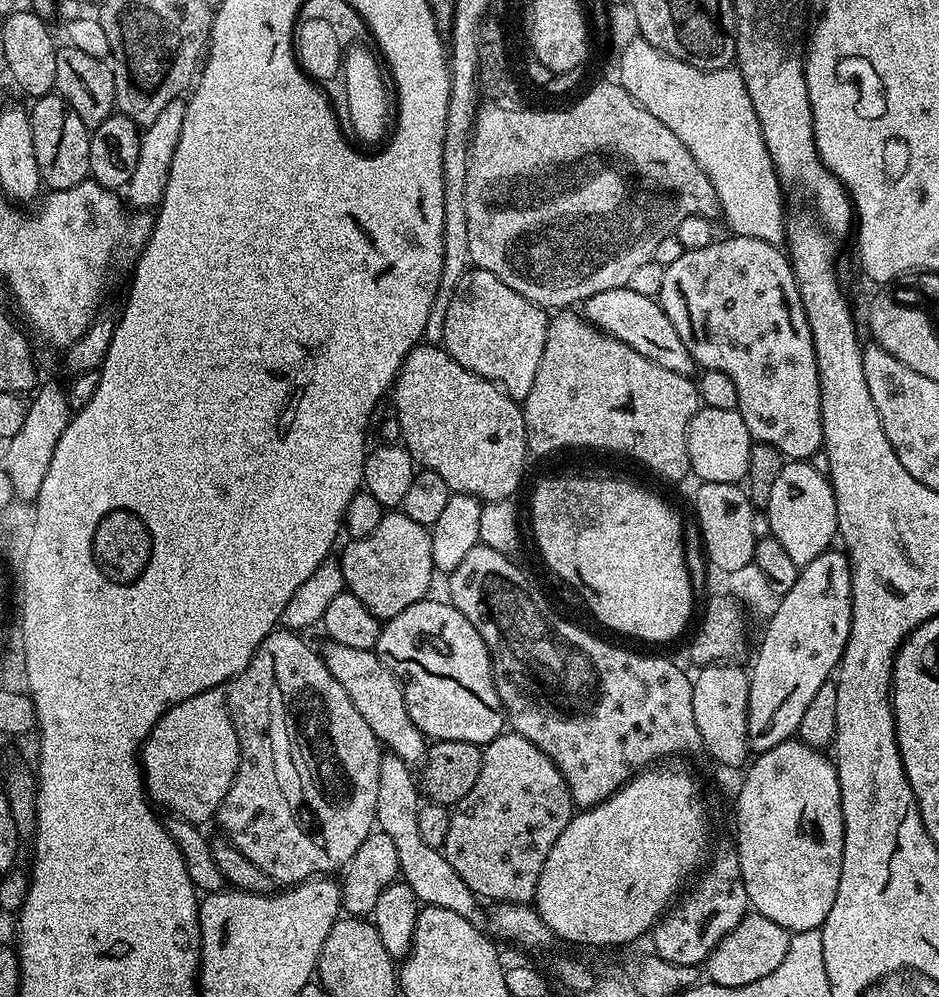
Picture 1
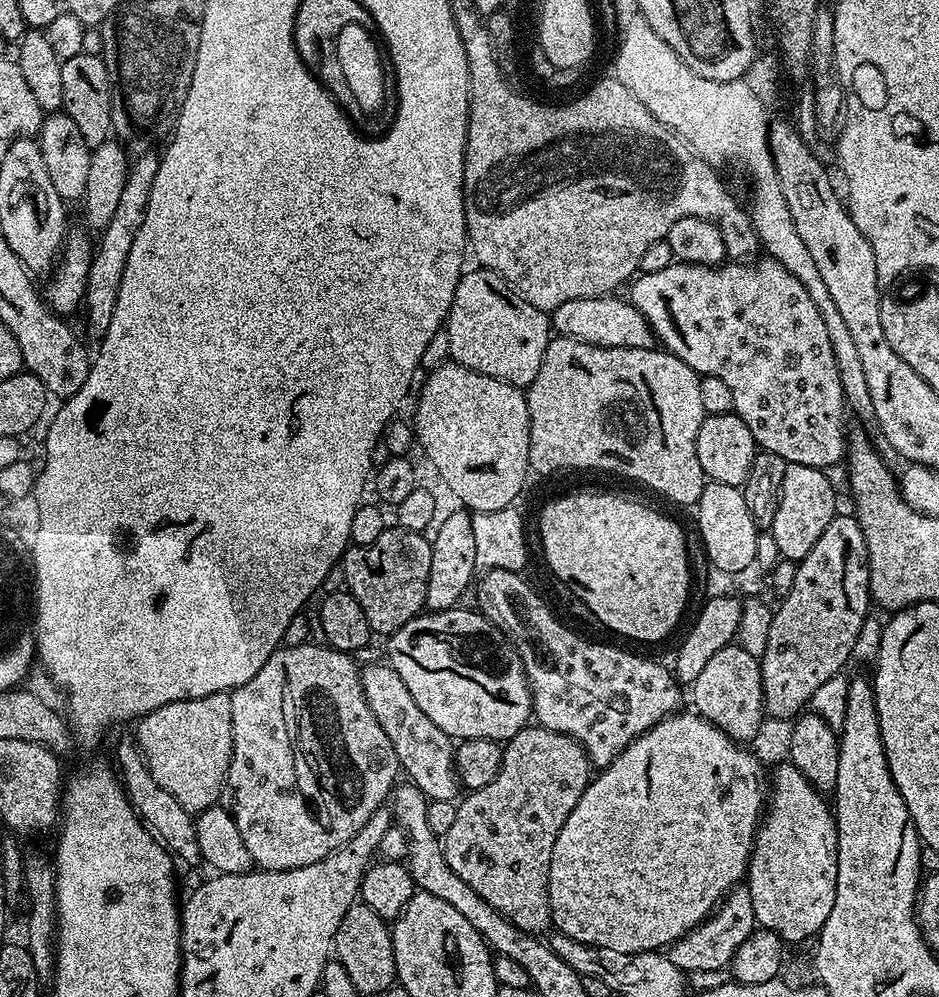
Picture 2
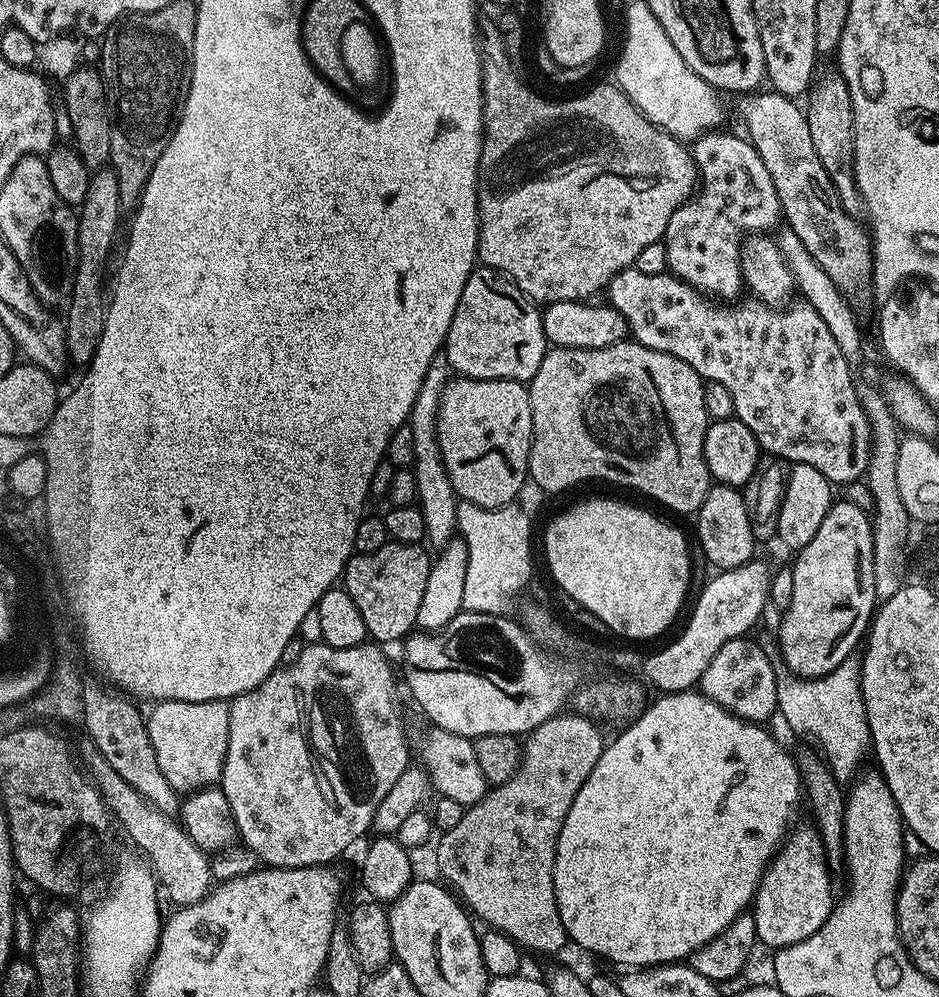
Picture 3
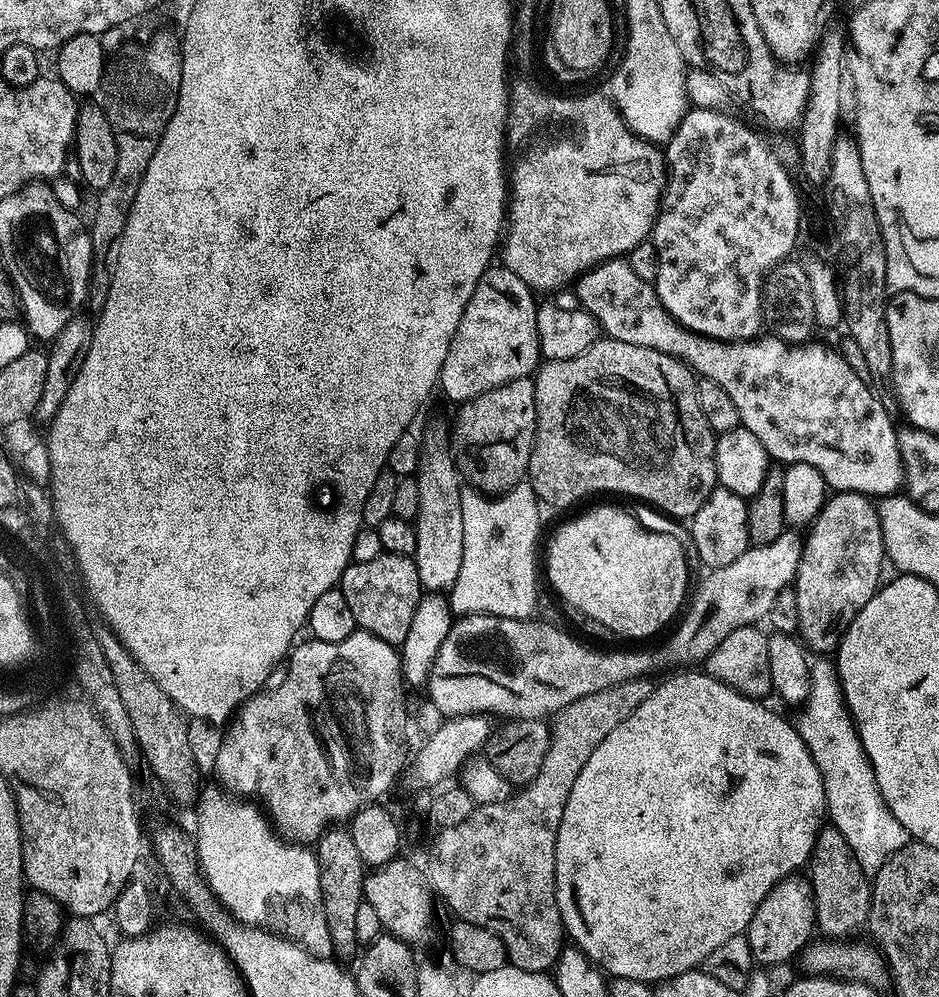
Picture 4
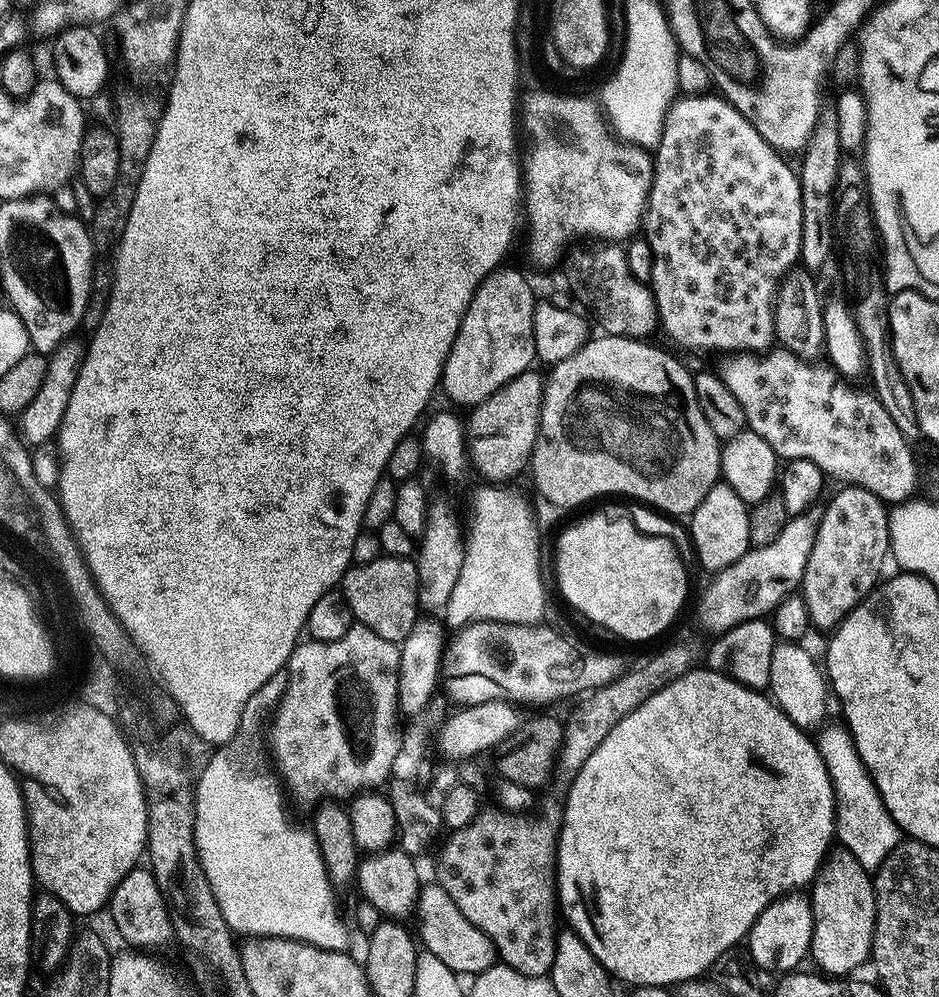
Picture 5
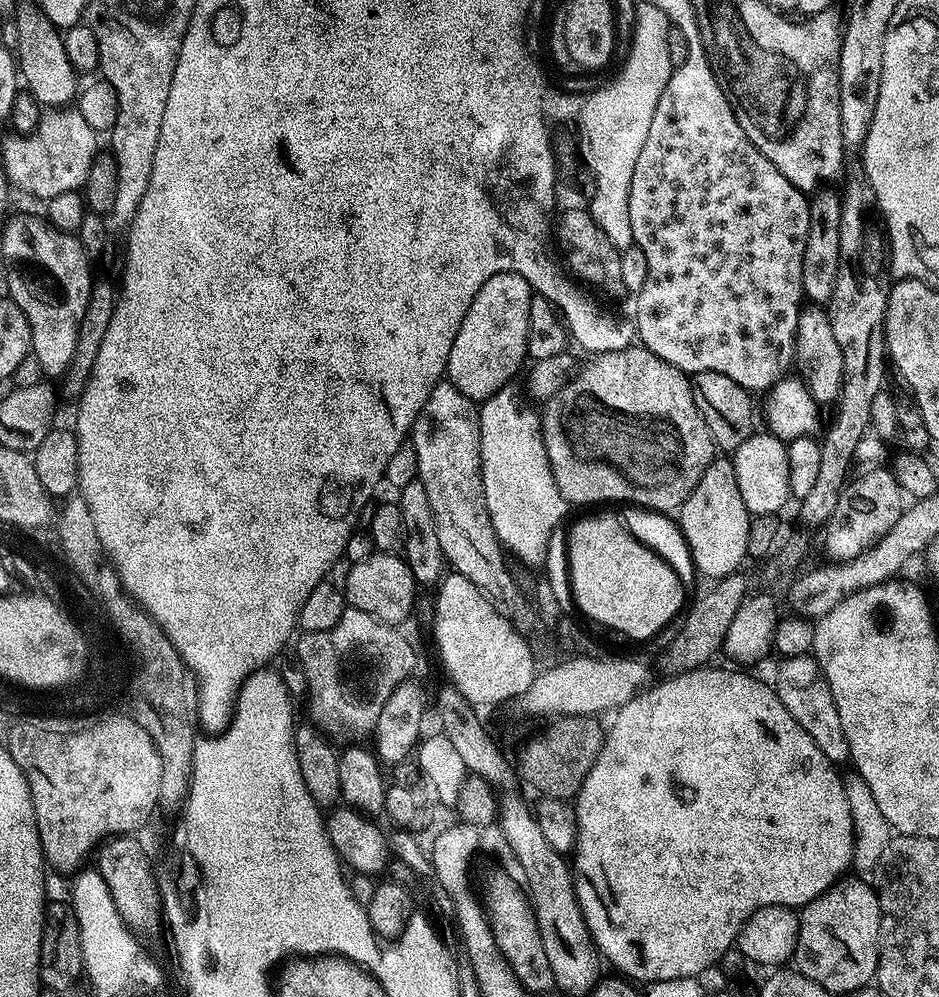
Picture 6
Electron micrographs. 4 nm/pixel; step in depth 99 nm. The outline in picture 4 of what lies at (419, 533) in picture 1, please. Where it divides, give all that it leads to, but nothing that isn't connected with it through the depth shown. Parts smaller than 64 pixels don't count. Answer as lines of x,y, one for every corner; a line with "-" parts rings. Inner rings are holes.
384,552
371,562
353,562
342,574
338,586
342,594
346,594
346,603
354,614
357,629
382,638
387,644
403,645
410,634
410,622
414,622
414,610
422,595
413,557

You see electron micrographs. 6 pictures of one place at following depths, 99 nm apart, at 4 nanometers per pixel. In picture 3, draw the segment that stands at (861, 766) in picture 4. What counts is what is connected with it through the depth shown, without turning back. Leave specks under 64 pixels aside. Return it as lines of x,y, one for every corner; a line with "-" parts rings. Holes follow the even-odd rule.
779,647
770,652
768,659
778,686
779,717
798,735
812,738
833,777
841,784
849,783
857,775
856,770
871,741
860,688
861,659
854,654
847,656
830,673
805,678
792,675

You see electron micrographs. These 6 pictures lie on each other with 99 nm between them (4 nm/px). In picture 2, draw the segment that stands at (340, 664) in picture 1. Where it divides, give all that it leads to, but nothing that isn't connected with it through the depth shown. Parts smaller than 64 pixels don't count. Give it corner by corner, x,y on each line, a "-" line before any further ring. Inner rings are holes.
381,662
364,666
360,681
367,704
390,739
390,744
398,755
401,771
406,776
408,774
407,779
422,790
429,800
455,801
459,797
460,783
459,776
456,775
453,739
438,729
438,726
434,726
434,722
422,713
401,676
391,665

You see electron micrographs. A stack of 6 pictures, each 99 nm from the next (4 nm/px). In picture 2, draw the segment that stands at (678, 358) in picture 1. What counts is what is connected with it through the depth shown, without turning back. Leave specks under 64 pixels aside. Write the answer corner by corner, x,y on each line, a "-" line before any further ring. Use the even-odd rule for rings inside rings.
609,294
594,298
574,298
574,302
562,302
562,306
558,306
550,313
551,331
599,348
652,348
654,344
652,327
648,325
644,315
632,305
631,299
619,300
618,297
619,295

